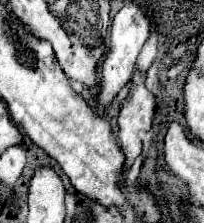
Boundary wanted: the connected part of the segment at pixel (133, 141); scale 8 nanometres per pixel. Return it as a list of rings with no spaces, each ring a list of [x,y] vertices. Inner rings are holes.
[[[136,72],[132,78],[130,98],[122,104],[118,126],[120,144],[126,154],[126,170],[132,166],[134,158],[142,152],[142,140],[152,128],[152,118],[156,110],[156,96],[146,88],[146,74]]]

